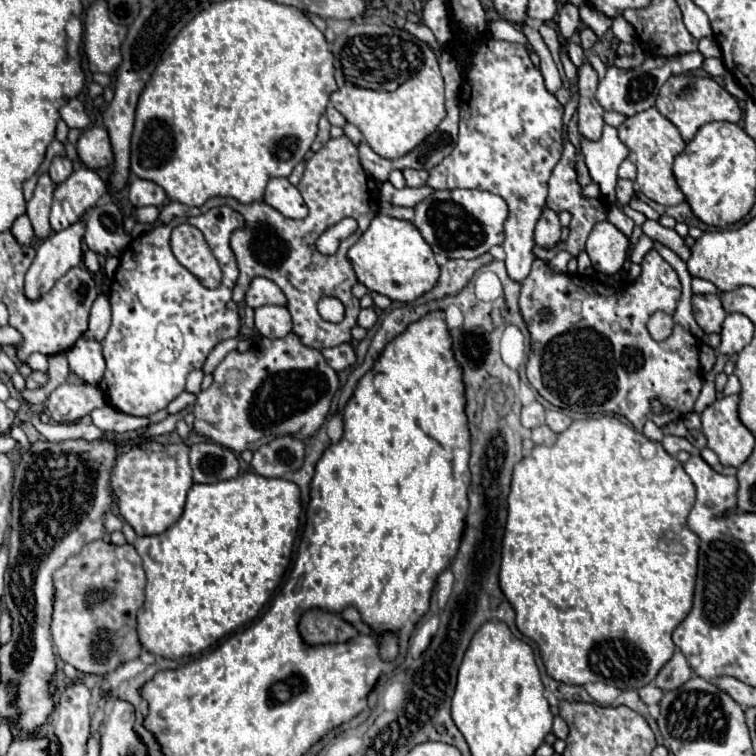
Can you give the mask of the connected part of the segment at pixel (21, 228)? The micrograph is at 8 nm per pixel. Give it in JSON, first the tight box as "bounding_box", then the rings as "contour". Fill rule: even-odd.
{"bounding_box":[12,215,34,245],"contour":[[[22,215],[22,217],[16,219],[16,223],[12,225],[12,235],[16,237],[16,241],[20,245],[30,245],[30,241],[34,237],[34,231],[32,231],[32,225],[30,225],[28,215]]]}

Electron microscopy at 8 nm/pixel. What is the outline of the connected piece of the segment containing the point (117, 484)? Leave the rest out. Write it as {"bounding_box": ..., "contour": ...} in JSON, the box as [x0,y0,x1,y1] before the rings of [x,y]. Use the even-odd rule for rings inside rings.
{"bounding_box":[112,441,192,535],"contour":[[[146,441],[124,451],[112,473],[112,489],[118,497],[120,515],[138,535],[158,535],[166,531],[184,511],[186,493],[192,487],[192,469],[188,463],[188,445]]]}

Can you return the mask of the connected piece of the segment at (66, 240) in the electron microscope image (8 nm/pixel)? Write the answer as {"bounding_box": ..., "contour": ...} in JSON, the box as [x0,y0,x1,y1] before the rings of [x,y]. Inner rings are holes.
{"bounding_box":[24,221,84,299],"contour":[[[82,221],[70,225],[60,233],[52,233],[46,241],[40,243],[36,259],[32,261],[26,273],[24,295],[26,299],[40,299],[46,295],[54,283],[72,267],[82,263],[80,241],[84,235]]]}

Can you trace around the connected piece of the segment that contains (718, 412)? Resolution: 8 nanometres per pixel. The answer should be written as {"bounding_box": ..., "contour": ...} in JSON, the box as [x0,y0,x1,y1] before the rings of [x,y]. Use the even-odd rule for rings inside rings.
{"bounding_box":[702,395,754,467],"contour":[[[728,395],[718,399],[716,403],[712,403],[704,413],[702,413],[702,433],[708,439],[708,447],[718,455],[722,465],[732,465],[732,467],[740,467],[740,463],[744,463],[744,459],[748,459],[748,455],[752,453],[754,447],[754,435],[742,425],[740,417],[738,417],[738,395]]]}

